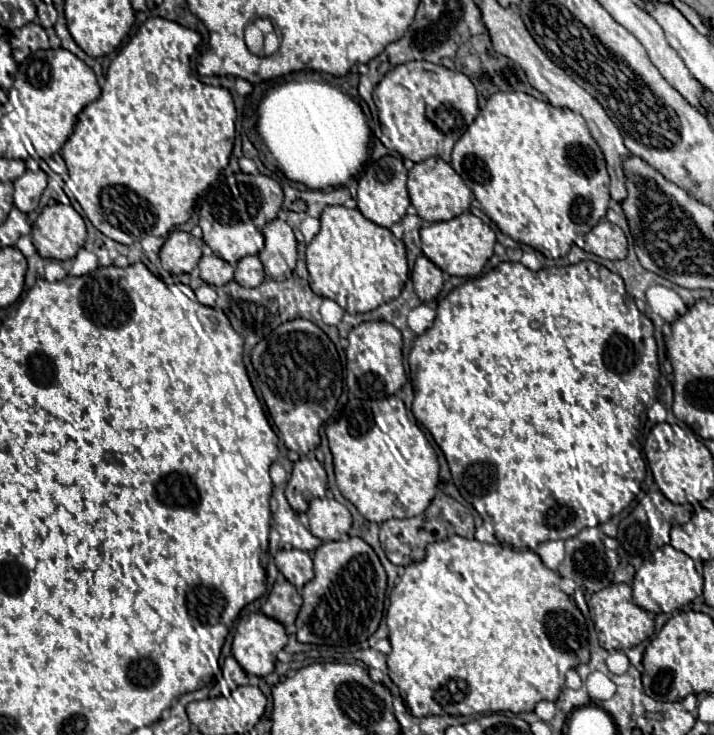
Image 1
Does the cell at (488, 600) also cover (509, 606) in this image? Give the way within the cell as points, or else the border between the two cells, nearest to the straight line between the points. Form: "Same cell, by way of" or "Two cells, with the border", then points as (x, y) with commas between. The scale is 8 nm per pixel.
Same cell, by way of (498, 610)

